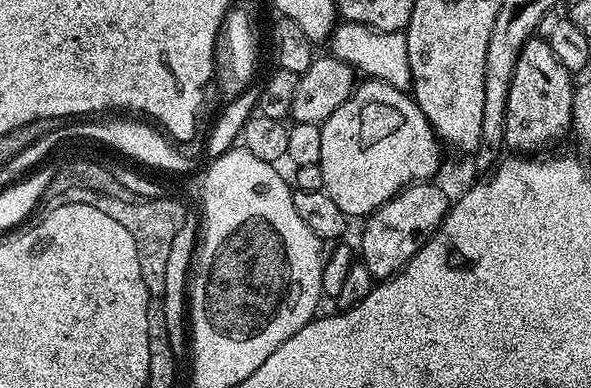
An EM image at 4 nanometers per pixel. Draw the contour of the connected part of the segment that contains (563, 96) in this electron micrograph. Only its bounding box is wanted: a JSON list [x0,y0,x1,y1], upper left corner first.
[504,35,575,155]

